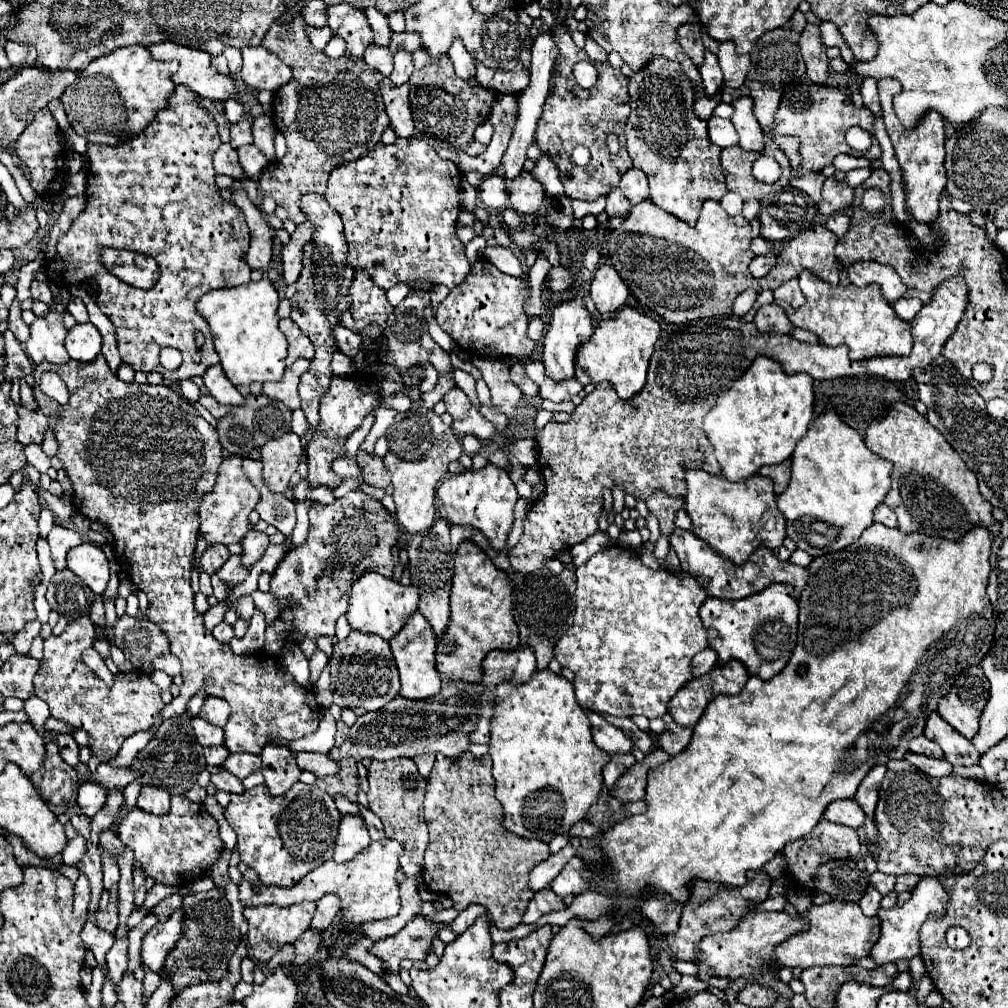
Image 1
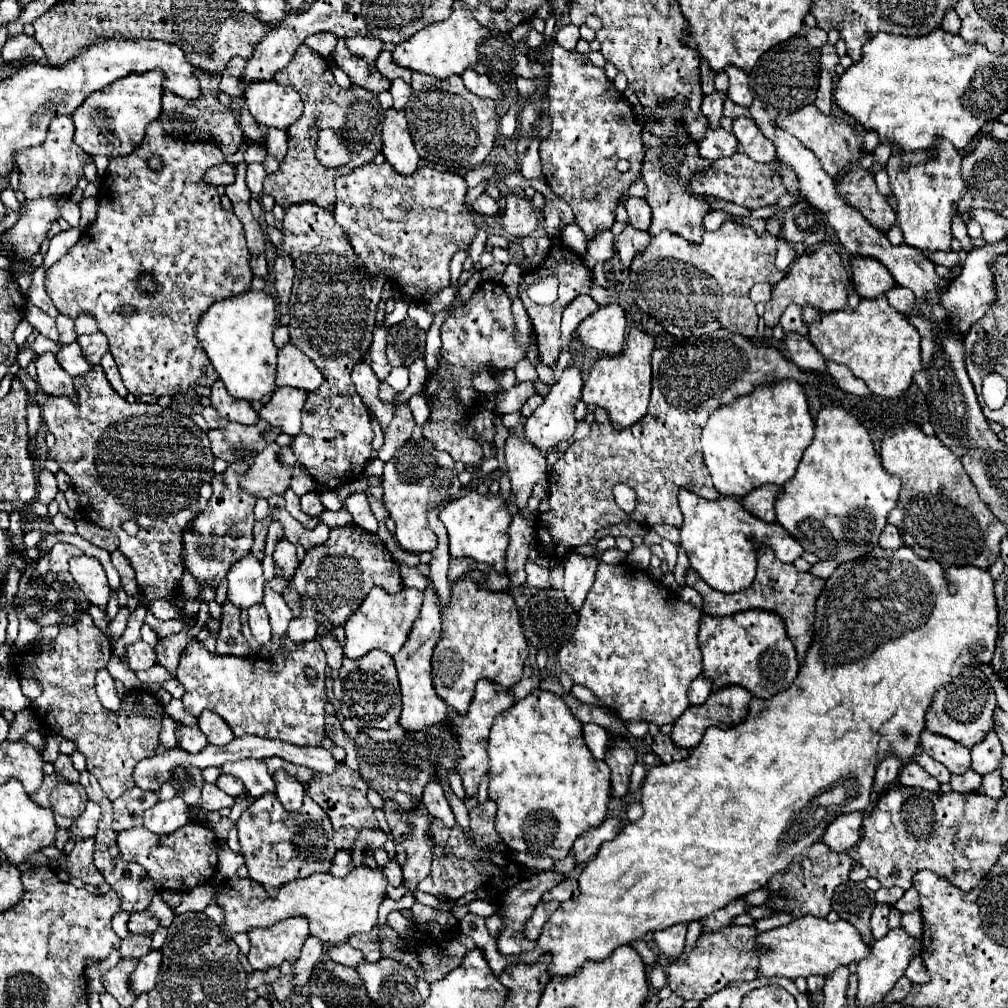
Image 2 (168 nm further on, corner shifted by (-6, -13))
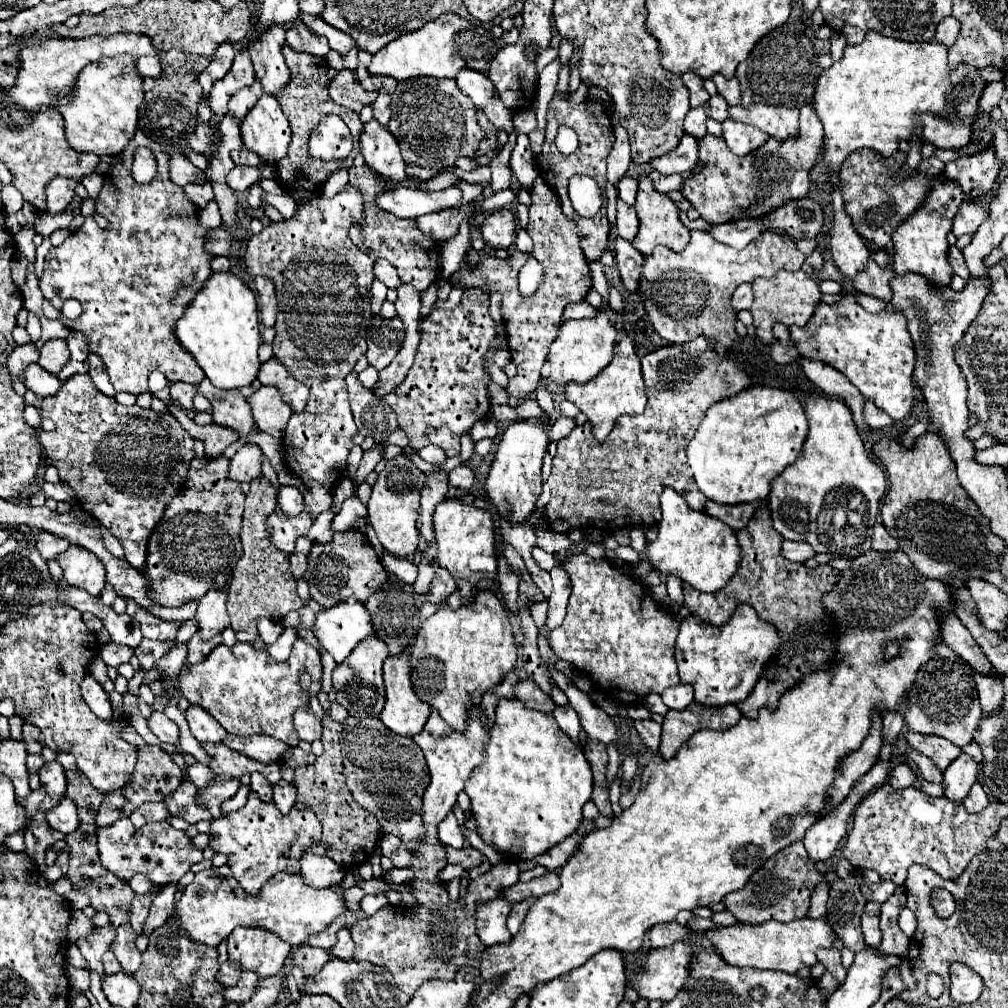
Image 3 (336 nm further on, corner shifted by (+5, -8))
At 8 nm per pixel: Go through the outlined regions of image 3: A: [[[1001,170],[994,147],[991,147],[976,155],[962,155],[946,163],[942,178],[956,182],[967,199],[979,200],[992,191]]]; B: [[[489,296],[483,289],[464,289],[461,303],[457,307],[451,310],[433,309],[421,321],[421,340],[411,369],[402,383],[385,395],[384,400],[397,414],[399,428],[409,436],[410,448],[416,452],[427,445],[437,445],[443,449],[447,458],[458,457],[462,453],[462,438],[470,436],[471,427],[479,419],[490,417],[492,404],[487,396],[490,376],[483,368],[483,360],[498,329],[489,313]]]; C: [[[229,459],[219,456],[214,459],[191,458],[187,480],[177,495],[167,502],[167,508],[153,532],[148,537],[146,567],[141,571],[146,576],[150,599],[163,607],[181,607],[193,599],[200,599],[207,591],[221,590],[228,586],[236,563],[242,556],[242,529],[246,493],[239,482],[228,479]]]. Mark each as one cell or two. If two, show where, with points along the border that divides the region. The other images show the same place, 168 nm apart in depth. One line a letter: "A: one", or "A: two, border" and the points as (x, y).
A: one
B: one
C: one

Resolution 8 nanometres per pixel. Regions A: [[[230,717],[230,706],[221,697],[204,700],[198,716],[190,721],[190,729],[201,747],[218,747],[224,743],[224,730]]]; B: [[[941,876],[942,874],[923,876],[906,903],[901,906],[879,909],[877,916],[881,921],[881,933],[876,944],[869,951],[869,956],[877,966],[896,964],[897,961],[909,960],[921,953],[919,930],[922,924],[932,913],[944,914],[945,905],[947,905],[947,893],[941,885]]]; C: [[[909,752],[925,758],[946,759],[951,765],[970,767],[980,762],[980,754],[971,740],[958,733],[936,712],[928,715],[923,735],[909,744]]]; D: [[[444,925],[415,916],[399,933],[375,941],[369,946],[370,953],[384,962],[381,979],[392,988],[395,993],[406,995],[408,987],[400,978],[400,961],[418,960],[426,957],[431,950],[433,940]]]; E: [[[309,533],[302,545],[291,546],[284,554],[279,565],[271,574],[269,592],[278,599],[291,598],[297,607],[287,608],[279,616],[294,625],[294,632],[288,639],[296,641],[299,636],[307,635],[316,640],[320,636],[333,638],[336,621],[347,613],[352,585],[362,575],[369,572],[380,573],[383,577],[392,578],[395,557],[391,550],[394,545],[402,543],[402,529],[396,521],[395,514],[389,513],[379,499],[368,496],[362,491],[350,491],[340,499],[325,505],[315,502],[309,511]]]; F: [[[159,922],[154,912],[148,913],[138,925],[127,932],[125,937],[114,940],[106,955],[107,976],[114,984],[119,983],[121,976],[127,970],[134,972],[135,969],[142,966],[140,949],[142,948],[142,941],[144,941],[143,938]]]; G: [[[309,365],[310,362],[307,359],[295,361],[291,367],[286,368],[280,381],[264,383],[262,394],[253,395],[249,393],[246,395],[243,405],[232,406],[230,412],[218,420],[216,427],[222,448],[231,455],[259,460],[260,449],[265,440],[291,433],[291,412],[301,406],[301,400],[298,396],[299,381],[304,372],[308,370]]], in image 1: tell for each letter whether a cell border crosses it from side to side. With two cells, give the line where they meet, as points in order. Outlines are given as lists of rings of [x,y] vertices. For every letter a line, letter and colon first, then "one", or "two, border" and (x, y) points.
A: two, border (197, 716), (210, 723), (222, 728)
B: one
C: two, border (923, 735), (940, 748), (943, 758)
D: one
E: one
F: two, border (127, 934), (127, 952), (128, 969)
G: two, border (262, 394), (270, 398), (276, 398), (291, 411)

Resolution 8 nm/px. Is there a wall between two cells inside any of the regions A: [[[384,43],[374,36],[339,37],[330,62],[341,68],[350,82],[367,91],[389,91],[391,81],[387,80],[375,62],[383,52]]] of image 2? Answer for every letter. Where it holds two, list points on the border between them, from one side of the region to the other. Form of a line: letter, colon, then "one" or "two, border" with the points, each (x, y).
A: two, border (346, 38), (345, 45), (352, 53), (363, 57), (370, 64), (374, 65)

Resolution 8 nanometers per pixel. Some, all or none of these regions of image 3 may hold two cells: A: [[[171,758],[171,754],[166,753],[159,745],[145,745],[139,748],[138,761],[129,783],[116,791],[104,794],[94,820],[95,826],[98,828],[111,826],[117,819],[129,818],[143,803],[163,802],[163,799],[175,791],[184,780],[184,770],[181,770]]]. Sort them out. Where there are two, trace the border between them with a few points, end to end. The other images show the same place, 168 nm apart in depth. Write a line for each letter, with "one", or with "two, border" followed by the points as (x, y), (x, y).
A: one

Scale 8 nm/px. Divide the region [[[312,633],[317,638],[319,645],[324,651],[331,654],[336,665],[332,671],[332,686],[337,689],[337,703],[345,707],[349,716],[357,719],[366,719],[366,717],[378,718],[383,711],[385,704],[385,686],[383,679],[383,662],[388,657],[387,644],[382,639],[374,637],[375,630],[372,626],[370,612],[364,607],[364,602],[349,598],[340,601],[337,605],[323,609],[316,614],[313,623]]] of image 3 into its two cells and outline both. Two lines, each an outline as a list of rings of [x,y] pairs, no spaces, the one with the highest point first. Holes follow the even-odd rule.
[[[349,598],[328,609],[321,608],[316,614],[312,633],[321,648],[331,654],[335,663],[343,663],[363,639],[374,637],[375,630],[372,626],[370,612],[364,607],[364,602]]]
[[[363,639],[343,663],[338,663],[332,671],[332,686],[337,689],[337,703],[345,707],[349,716],[357,719],[378,718],[385,704],[383,662],[388,657],[387,644],[382,639]]]

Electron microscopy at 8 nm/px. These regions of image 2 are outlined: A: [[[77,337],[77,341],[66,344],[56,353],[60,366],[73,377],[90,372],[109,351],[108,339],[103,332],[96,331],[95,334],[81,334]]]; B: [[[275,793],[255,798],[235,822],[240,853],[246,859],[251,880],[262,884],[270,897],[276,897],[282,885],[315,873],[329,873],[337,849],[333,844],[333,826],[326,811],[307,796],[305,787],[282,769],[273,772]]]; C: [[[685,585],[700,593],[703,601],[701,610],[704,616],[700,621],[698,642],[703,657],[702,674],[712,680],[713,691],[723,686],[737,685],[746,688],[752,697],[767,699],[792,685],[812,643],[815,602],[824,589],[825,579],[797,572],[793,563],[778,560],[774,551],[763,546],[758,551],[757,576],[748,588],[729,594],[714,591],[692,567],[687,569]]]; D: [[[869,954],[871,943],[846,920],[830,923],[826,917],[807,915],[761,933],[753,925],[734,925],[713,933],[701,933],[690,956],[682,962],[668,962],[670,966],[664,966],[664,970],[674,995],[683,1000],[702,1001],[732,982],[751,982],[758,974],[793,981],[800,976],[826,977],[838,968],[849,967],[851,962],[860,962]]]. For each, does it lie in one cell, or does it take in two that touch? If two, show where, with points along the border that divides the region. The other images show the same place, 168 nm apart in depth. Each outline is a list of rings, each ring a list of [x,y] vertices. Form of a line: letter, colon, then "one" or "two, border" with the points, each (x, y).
A: two, border (77, 340), (82, 354), (94, 365)
B: two, border (275, 792), (281, 805), (289, 811), (296, 810), (301, 805), (305, 793)
C: two, border (704, 614), (725, 616), (750, 608), (774, 611), (784, 622), (800, 663)
D: two, border (760, 933), (755, 939), (763, 948), (759, 958), (758, 973)

